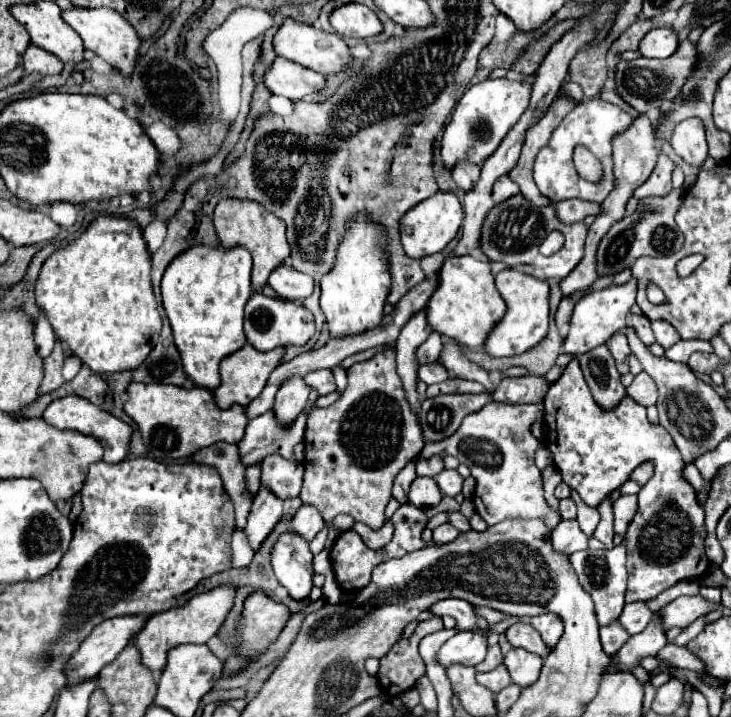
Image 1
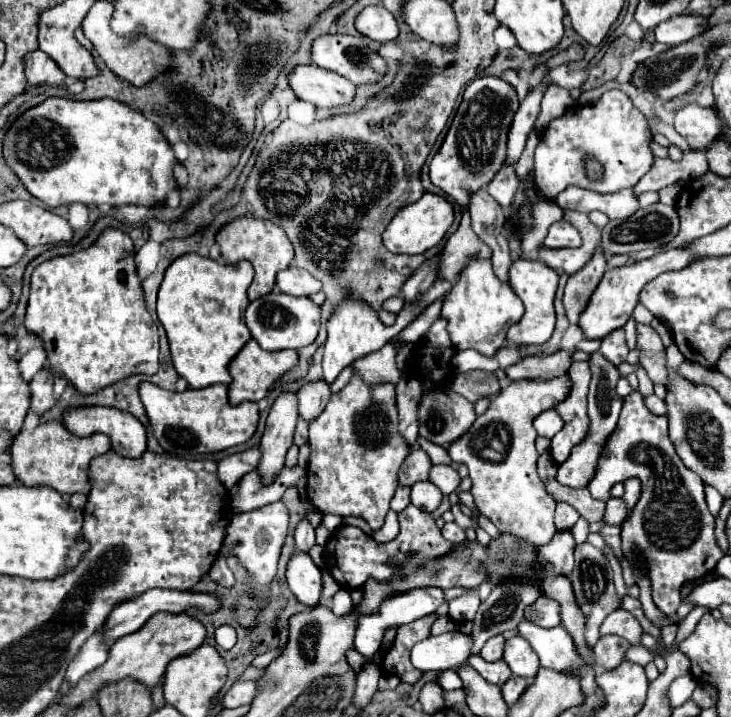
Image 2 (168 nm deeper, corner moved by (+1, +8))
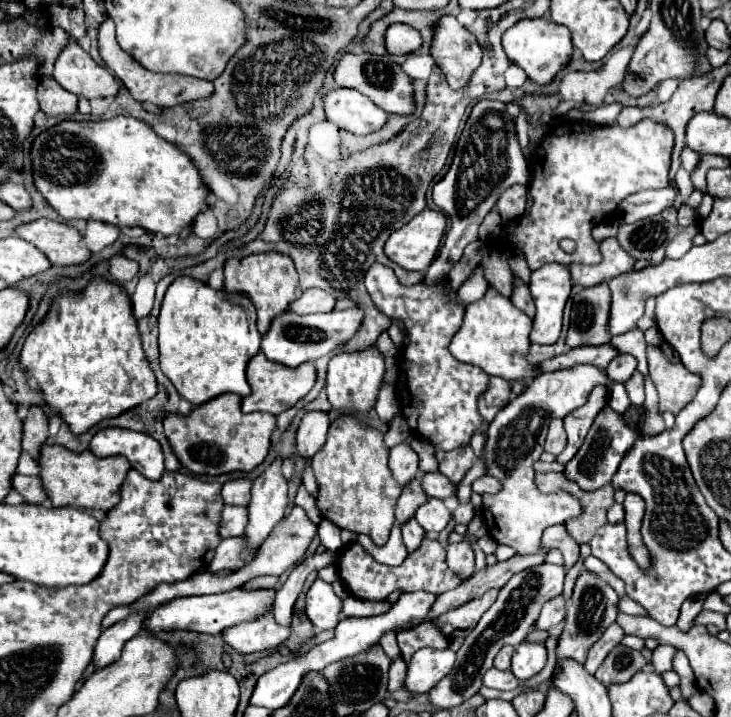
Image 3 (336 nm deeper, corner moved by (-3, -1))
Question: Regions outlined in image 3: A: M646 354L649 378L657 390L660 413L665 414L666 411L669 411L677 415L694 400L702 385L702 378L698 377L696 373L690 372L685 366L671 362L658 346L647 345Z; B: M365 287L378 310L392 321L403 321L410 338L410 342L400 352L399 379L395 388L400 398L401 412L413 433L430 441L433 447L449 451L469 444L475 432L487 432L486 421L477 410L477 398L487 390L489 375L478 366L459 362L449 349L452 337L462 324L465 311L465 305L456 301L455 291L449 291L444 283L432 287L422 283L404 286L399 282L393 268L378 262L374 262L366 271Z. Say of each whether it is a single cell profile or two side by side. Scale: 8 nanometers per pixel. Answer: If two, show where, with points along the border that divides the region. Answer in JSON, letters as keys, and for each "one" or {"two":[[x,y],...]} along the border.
{"A":"one","B":"one"}

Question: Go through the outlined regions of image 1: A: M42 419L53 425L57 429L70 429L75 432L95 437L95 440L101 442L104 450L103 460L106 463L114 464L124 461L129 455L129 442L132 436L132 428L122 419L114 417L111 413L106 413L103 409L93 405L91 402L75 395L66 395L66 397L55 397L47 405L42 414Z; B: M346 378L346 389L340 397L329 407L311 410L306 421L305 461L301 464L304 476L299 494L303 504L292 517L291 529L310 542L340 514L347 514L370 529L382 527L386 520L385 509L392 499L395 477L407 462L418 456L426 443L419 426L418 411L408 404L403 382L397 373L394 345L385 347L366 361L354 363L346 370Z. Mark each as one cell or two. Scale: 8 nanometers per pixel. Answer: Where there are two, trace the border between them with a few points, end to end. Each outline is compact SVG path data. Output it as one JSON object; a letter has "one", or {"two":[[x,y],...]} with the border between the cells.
{"A":"one","B":{"two":[[303,504],[312,504],[326,524]]}}

